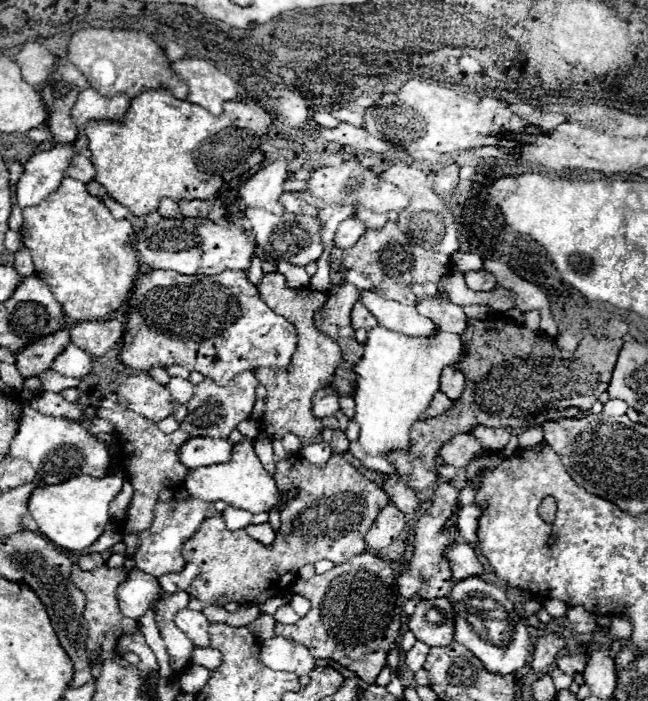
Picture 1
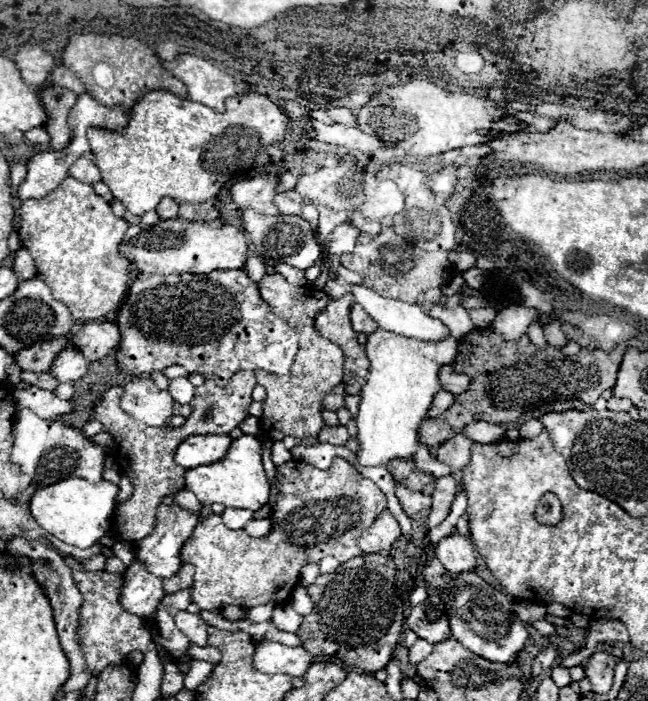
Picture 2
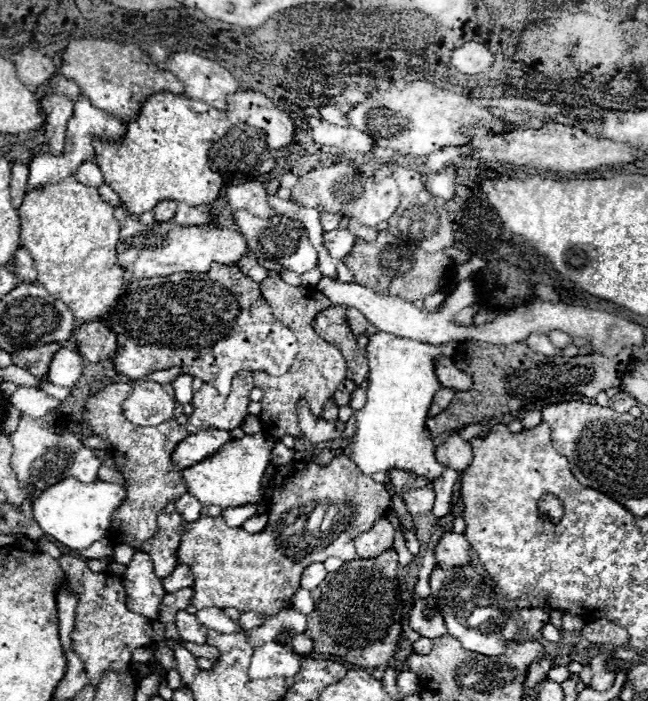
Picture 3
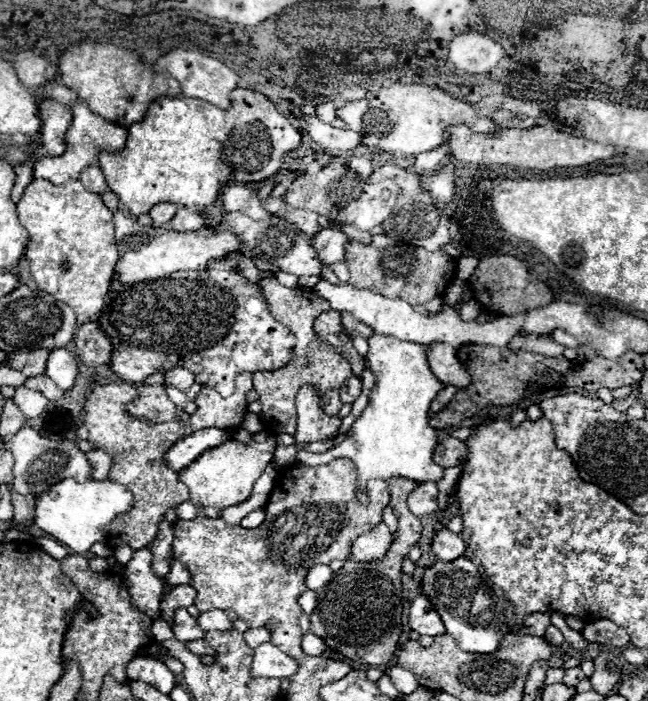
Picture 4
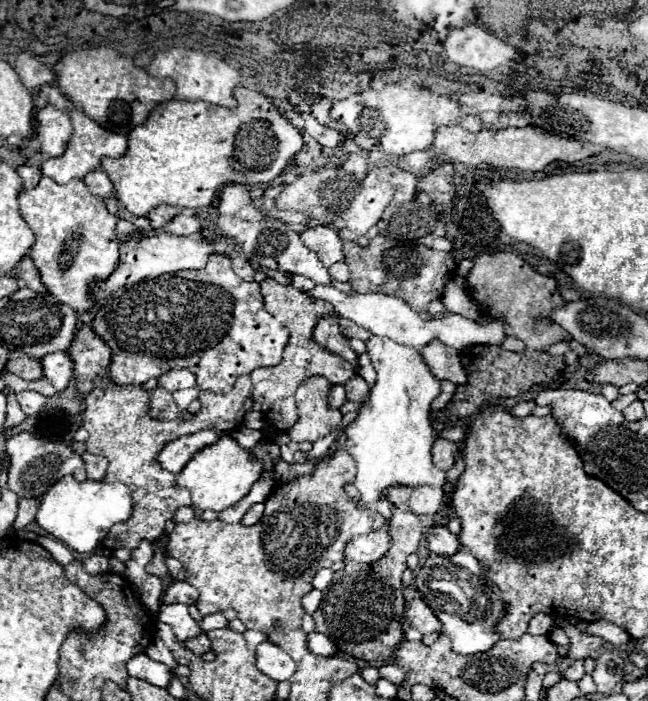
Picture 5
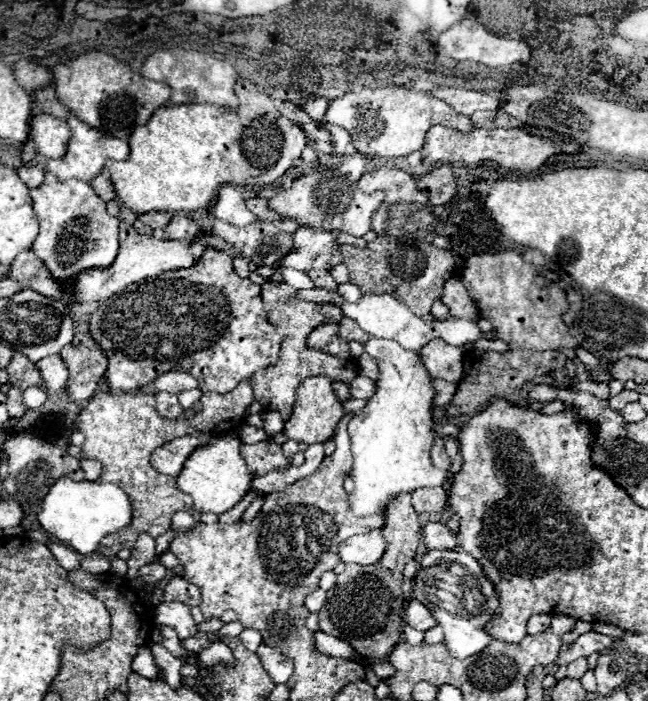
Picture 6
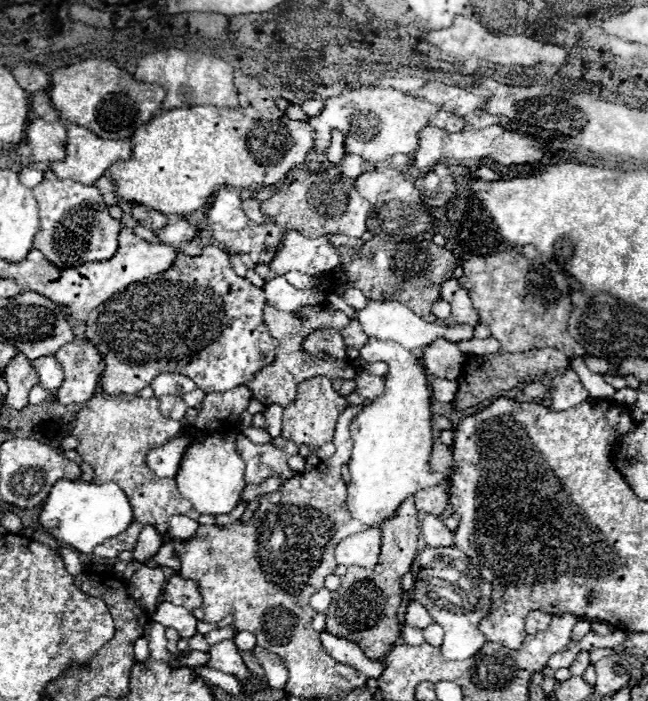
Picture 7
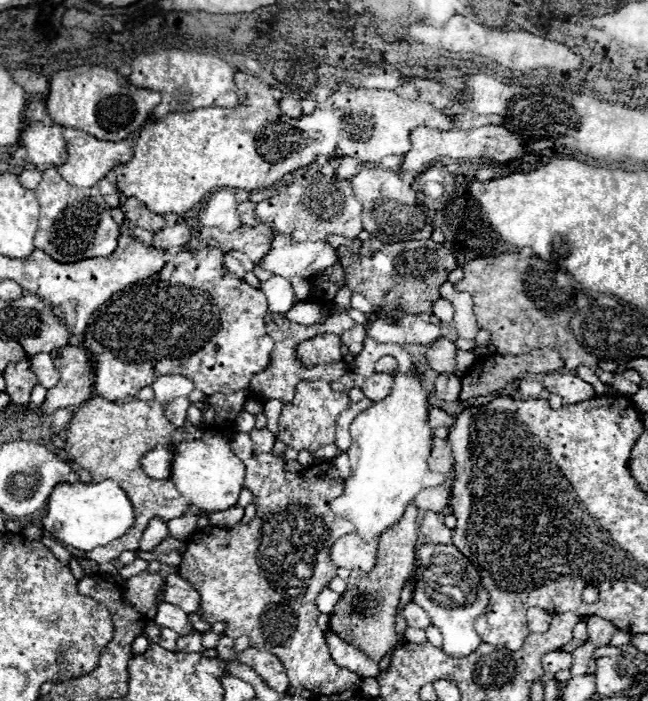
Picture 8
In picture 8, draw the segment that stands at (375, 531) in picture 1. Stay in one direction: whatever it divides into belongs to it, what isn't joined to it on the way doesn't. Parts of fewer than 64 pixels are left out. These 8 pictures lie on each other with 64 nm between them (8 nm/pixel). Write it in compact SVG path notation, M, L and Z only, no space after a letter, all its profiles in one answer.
M346 534L338 538L330 548L330 560L336 568L360 568L370 572L376 564L376 550L378 550L378 538L370 544L364 544L358 536Z

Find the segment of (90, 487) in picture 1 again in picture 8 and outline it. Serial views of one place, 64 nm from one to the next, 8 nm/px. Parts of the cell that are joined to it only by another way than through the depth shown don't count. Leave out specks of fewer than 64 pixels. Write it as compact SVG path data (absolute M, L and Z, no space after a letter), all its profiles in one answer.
M112 480L98 484L58 484L48 500L48 514L42 520L46 532L50 532L58 542L90 552L98 546L106 546L116 538L124 536L134 524L134 506L126 492Z

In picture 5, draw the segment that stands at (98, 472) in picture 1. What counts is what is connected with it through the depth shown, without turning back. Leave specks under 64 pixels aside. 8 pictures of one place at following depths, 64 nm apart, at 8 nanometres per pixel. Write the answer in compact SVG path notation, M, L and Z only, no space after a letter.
M18 434L6 440L6 452L10 454L10 472L8 472L8 490L18 494L20 498L38 498L48 492L52 484L56 484L62 476L72 474L78 482L86 480L86 470L82 456L70 450L70 446L44 442L34 438L32 434Z

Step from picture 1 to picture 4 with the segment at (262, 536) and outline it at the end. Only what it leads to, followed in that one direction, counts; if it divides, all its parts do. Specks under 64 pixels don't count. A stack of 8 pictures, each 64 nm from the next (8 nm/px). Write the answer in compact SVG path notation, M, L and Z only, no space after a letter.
M258 508L242 519L240 525L244 528L257 528L266 518L264 508Z

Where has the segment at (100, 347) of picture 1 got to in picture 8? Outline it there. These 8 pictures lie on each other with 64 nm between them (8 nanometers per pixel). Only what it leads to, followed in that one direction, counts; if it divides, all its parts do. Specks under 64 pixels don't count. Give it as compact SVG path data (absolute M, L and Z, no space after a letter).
M64 346L50 352L54 366L60 372L60 384L46 392L46 400L40 406L42 414L52 414L58 408L80 406L92 396L94 372L92 362L84 346Z

